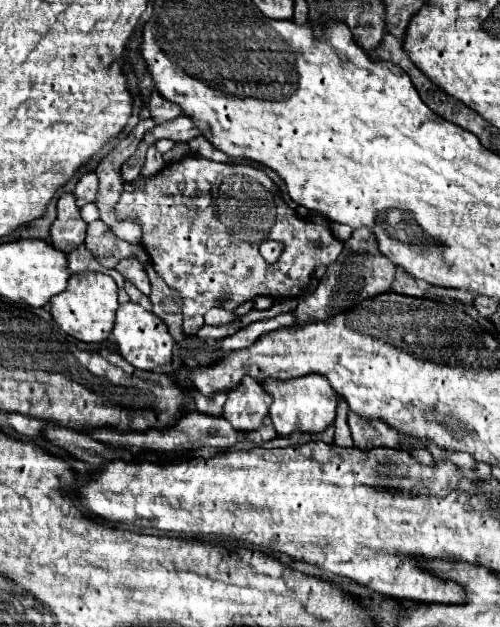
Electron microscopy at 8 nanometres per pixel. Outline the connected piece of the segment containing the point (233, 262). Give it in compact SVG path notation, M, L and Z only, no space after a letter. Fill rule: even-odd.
M190 154L180 162L168 164L160 174L148 176L140 188L132 190L130 182L126 182L122 196L114 206L118 222L134 220L142 226L142 246L150 254L154 270L182 298L182 330L188 336L198 332L204 324L204 312L210 308L236 310L242 302L256 296L302 296L316 266L328 266L344 248L328 226L302 224L288 204L280 204L278 240L286 242L286 250L276 264L268 264L258 252L258 238L238 238L222 218L214 218L214 214L218 216L218 198L222 198L222 182L226 182L226 178L200 178L200 168L194 168L194 158L200 156ZM314 242L322 242L322 248L316 248Z

